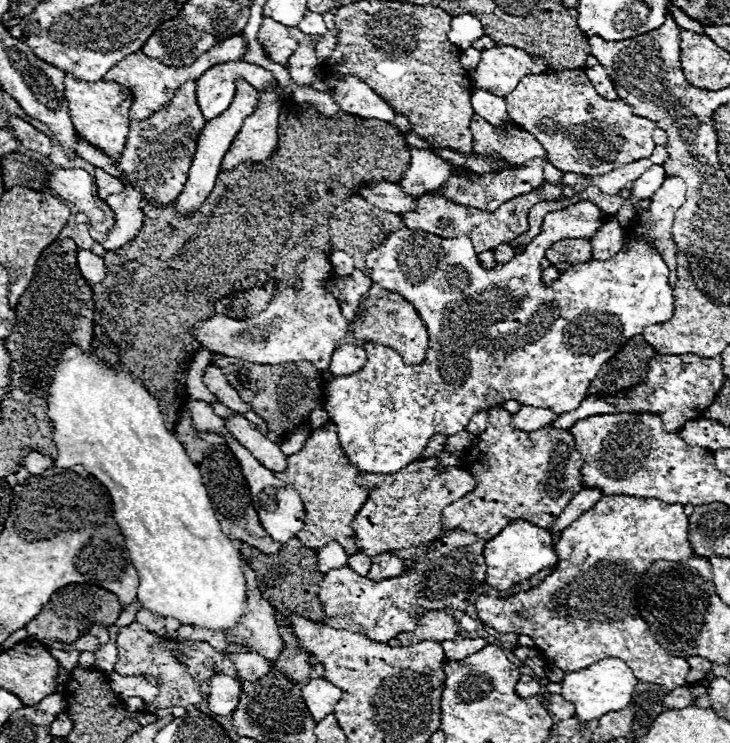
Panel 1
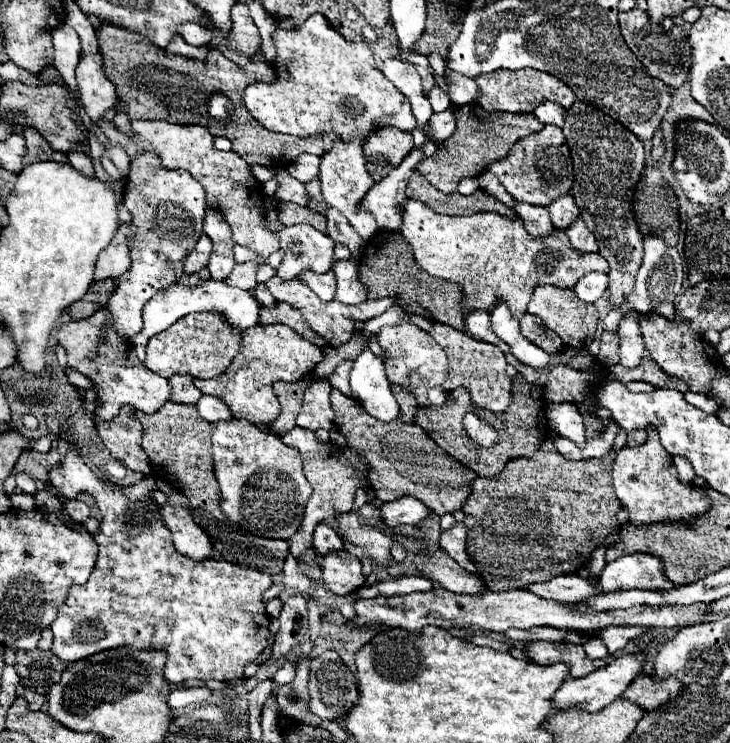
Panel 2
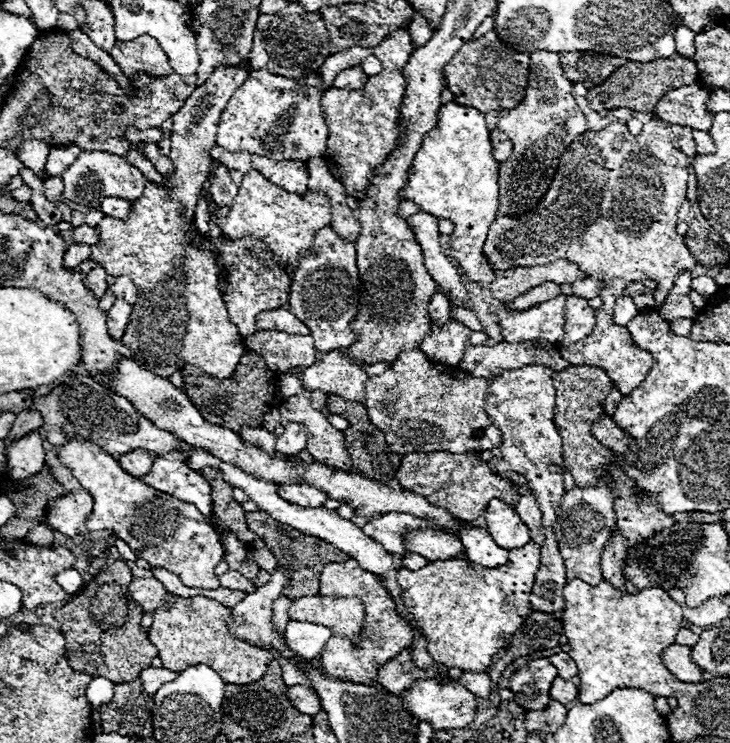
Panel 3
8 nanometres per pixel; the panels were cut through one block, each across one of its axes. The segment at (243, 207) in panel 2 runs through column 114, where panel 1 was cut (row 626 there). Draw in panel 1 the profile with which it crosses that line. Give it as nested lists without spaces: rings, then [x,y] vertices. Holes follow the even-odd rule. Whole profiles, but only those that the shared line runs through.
[[[134,622],[130,626],[124,626],[118,632],[116,648],[118,648],[118,662],[114,666],[114,672],[126,674],[126,676],[136,676],[136,678],[154,676],[158,680],[158,698],[154,698],[144,708],[146,712],[156,714],[162,708],[170,708],[170,706],[192,706],[192,704],[200,704],[204,700],[204,696],[200,692],[200,686],[188,674],[188,668],[180,662],[178,652],[174,652],[172,648],[168,648],[166,642],[158,634],[146,630],[142,624]]]

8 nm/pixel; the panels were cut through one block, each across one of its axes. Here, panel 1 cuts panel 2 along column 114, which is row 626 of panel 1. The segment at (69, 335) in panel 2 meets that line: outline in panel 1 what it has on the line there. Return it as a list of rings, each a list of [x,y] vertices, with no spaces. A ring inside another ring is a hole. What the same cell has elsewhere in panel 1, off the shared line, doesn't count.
[[[454,530],[454,534],[434,540],[434,544],[428,548],[430,550],[426,554],[414,558],[418,562],[414,570],[408,570],[386,582],[368,580],[348,566],[326,572],[320,584],[320,598],[324,606],[322,622],[336,628],[346,628],[350,632],[362,632],[370,640],[386,644],[400,632],[410,632],[416,628],[416,612],[434,608],[464,610],[470,604],[470,594],[486,574],[482,556],[484,542],[474,538],[474,534]]]

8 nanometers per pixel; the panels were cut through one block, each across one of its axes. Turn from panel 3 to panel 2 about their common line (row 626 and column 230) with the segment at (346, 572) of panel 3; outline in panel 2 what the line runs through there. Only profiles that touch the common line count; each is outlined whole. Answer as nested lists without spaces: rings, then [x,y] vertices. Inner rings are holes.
[[[256,324],[250,330],[242,332],[242,346],[238,356],[232,360],[232,364],[226,368],[224,374],[212,380],[196,380],[194,384],[202,394],[216,396],[224,400],[234,414],[234,418],[244,418],[252,424],[270,424],[280,414],[280,402],[274,396],[272,384],[276,380],[286,382],[298,382],[316,368],[318,362],[324,360],[322,348],[312,344],[310,340],[302,338],[296,330],[292,330],[286,324]]]

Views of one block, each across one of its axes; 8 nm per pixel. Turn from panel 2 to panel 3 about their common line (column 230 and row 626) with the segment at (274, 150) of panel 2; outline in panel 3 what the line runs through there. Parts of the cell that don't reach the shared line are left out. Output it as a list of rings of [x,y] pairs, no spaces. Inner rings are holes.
[[[116,560],[84,584],[72,602],[54,610],[54,618],[60,622],[62,636],[66,638],[66,658],[74,670],[92,674],[92,678],[102,676],[116,684],[138,678],[140,670],[158,656],[158,650],[148,640],[148,632],[142,630],[144,610],[130,598],[130,580],[132,574],[126,562]]]

